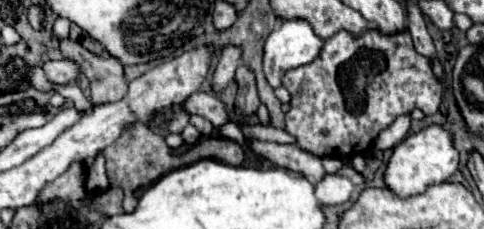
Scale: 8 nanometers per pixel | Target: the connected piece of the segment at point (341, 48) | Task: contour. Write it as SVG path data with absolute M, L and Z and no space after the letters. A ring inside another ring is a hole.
M374 28L360 36L340 30L324 42L324 48L314 62L288 70L282 78L282 86L292 96L292 108L286 112L286 132L296 138L298 148L320 158L352 158L362 154L372 148L378 132L388 128L398 116L410 114L416 104L426 116L434 114L442 98L442 84L432 74L430 60L414 50L412 38L406 30L394 36L384 36Z

